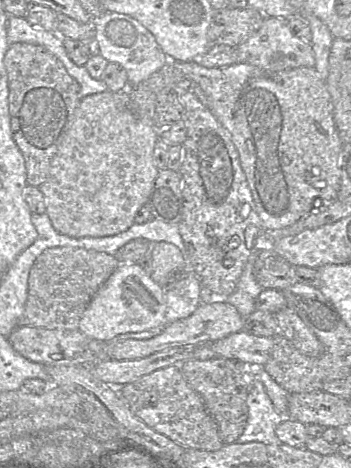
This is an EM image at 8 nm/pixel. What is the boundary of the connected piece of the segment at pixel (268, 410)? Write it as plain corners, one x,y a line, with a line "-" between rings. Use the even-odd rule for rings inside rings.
244,365
243,381
247,391
248,418
243,433
236,443
260,442
266,445
279,445
282,443
277,438
275,429
284,417
275,410
257,376
257,370

